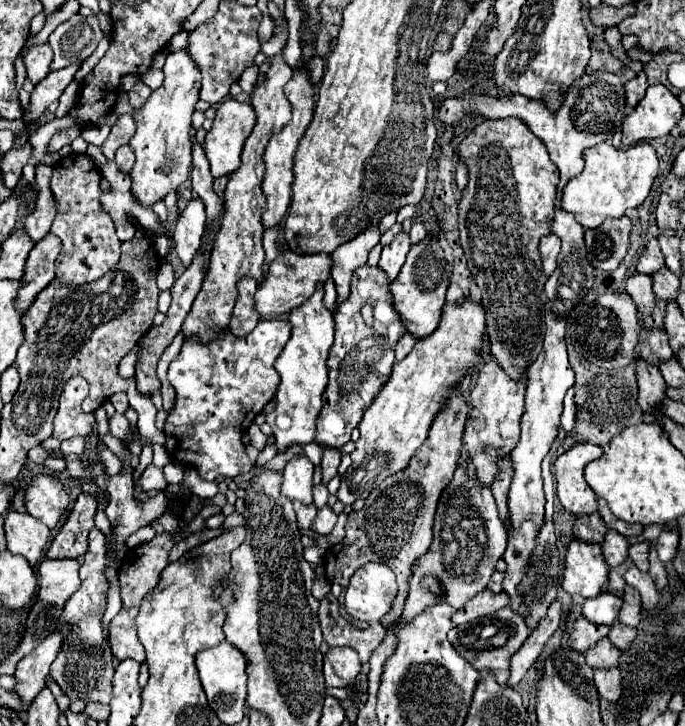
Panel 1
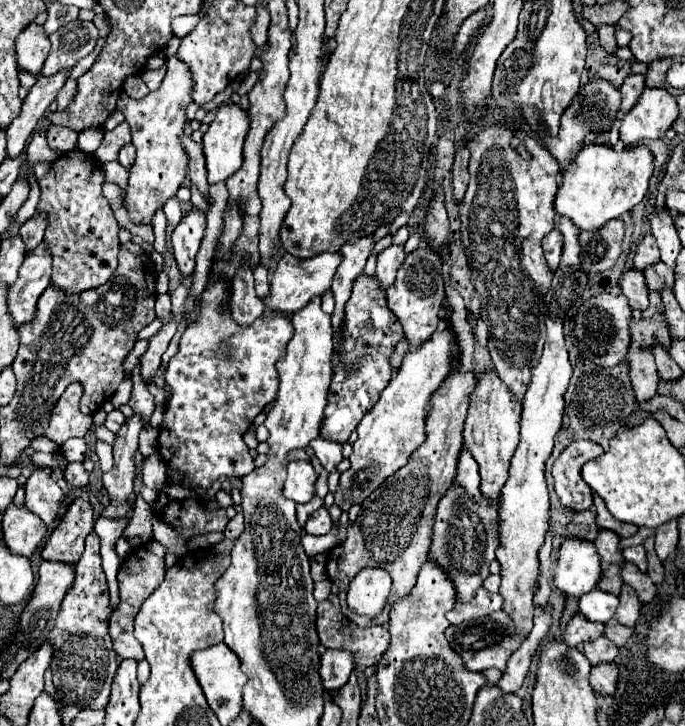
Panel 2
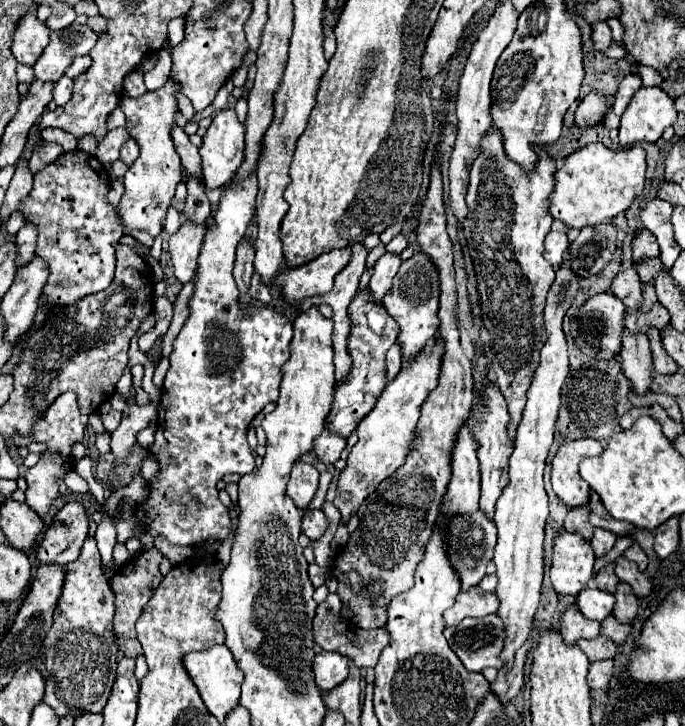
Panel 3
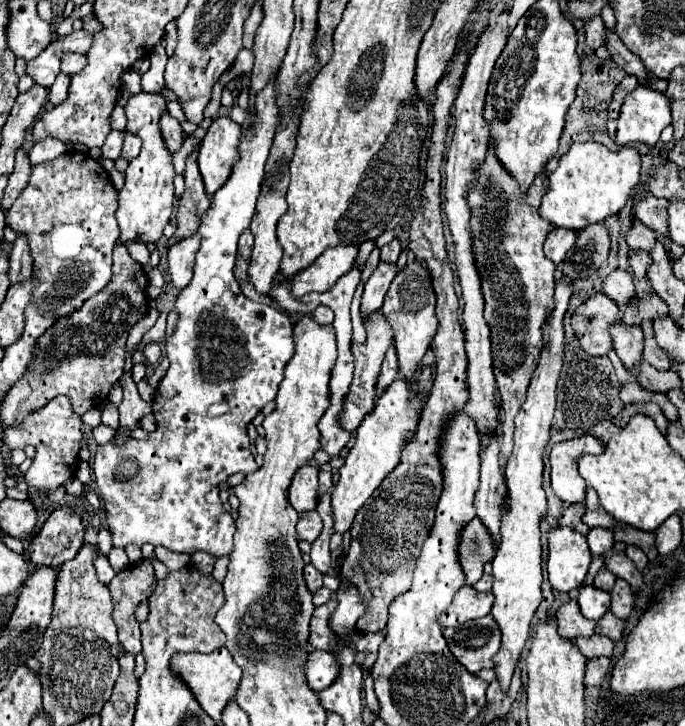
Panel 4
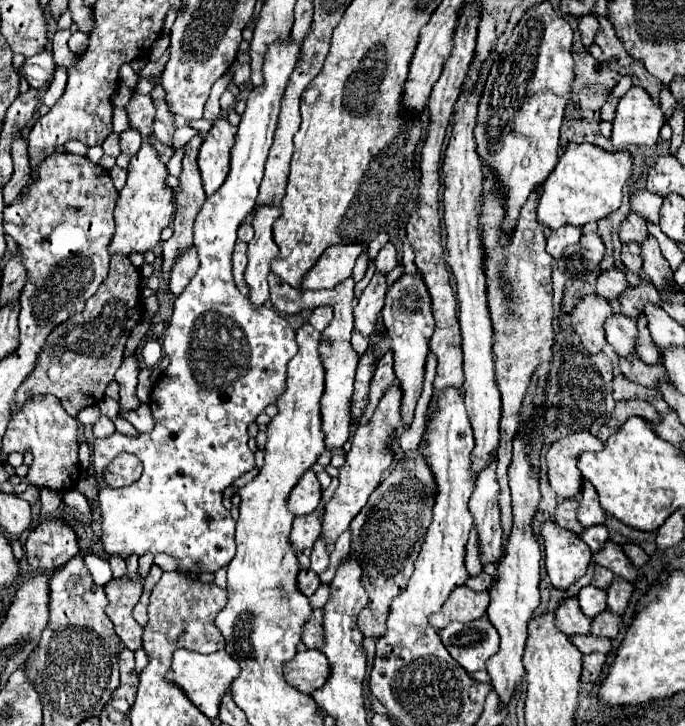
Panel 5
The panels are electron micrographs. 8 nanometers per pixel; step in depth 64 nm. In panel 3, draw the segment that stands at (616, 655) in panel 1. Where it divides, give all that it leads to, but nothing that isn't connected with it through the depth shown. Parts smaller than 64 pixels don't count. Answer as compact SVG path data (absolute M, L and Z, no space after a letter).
M602 634L594 640L578 640L578 646L588 656L590 662L608 660L608 658L616 656L616 644L612 640L608 640L606 636L602 636Z

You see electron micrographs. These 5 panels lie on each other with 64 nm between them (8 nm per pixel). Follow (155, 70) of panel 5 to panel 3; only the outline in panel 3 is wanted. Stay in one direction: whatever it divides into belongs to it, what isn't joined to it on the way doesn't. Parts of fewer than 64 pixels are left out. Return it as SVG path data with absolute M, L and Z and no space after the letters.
M174 18L168 24L168 44L176 46L184 40L184 28L186 28L186 18Z

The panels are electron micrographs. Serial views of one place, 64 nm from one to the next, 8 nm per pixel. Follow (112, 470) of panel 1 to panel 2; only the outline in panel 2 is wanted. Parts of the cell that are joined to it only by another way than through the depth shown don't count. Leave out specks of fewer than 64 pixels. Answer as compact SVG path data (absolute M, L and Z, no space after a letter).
M96 442L96 454L98 454L98 462L100 462L100 470L108 472L108 468L112 468L114 464L114 456L112 456L112 446L104 444L104 442Z

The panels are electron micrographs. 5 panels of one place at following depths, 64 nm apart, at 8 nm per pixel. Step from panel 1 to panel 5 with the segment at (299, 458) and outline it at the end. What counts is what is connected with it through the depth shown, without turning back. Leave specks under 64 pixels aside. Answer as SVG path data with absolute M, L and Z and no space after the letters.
M310 468L308 472L302 474L298 484L292 488L290 498L288 498L288 508L296 516L304 516L316 510L320 502L320 482L316 478L316 472Z

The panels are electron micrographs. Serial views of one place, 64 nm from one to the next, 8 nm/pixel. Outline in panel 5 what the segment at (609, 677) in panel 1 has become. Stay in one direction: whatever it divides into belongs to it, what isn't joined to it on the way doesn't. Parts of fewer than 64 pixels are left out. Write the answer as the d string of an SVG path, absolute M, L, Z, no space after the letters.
M590 654L584 656L584 670L582 670L582 682L596 682L604 670L606 656L604 654Z

